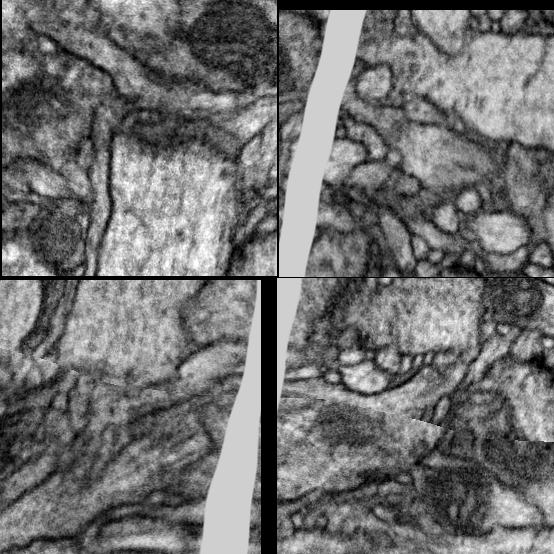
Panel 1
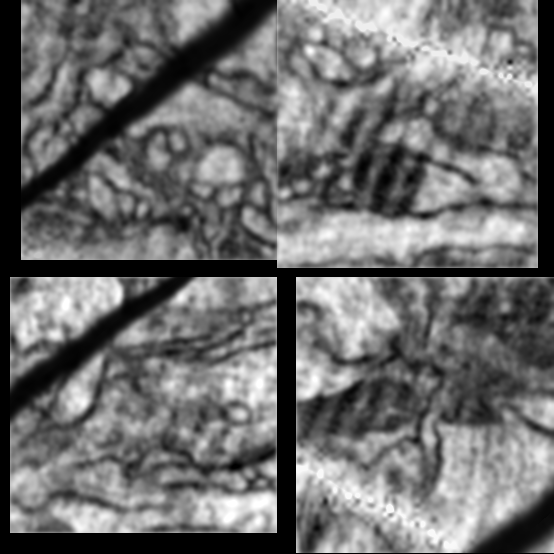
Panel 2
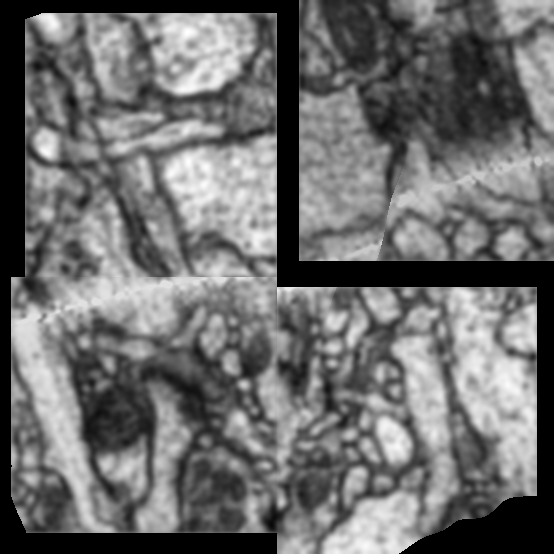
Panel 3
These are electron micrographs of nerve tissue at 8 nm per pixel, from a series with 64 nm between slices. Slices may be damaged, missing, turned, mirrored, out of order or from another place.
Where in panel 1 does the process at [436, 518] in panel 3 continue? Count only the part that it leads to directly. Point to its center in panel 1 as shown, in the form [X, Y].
[434, 156]

